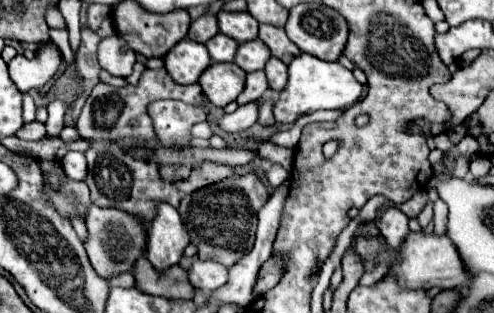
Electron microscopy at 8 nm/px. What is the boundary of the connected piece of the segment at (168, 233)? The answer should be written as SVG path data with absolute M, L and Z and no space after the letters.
M166 202L158 204L158 216L148 228L148 250L146 258L158 272L180 262L184 248L190 244L190 234L176 208Z

